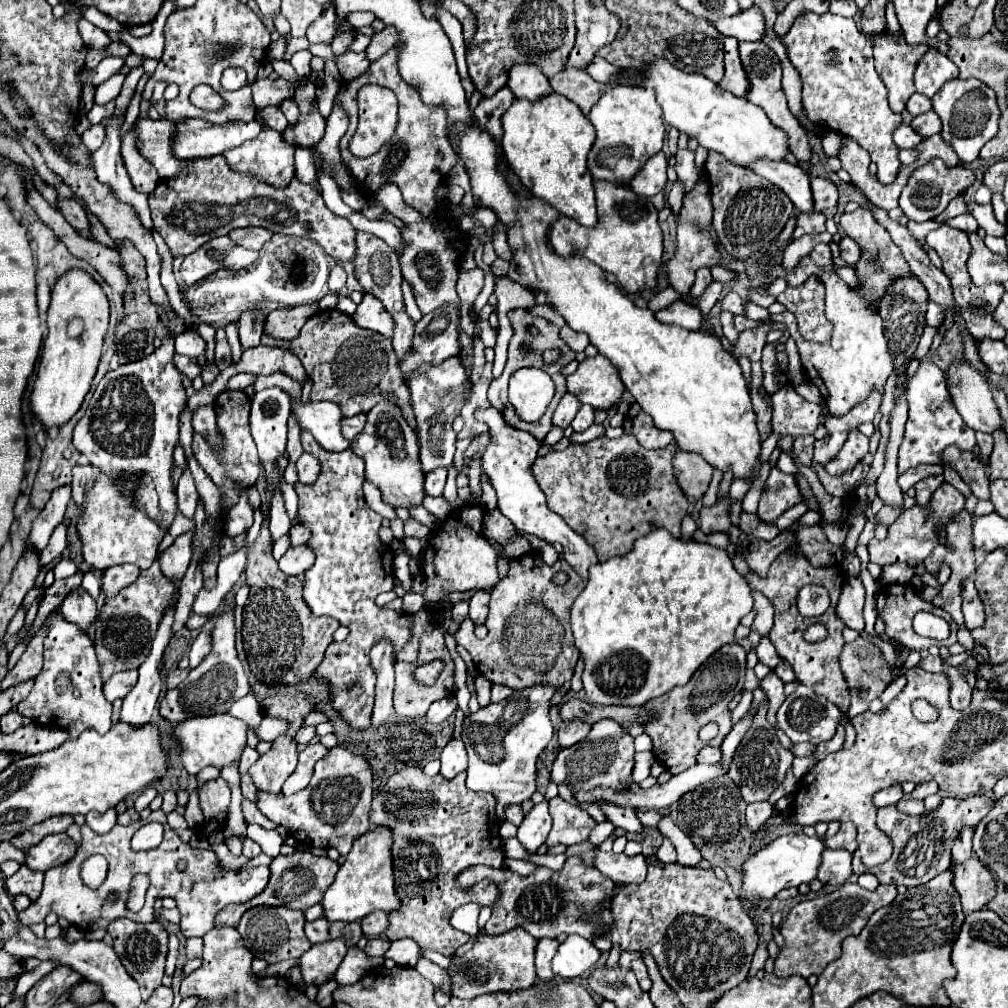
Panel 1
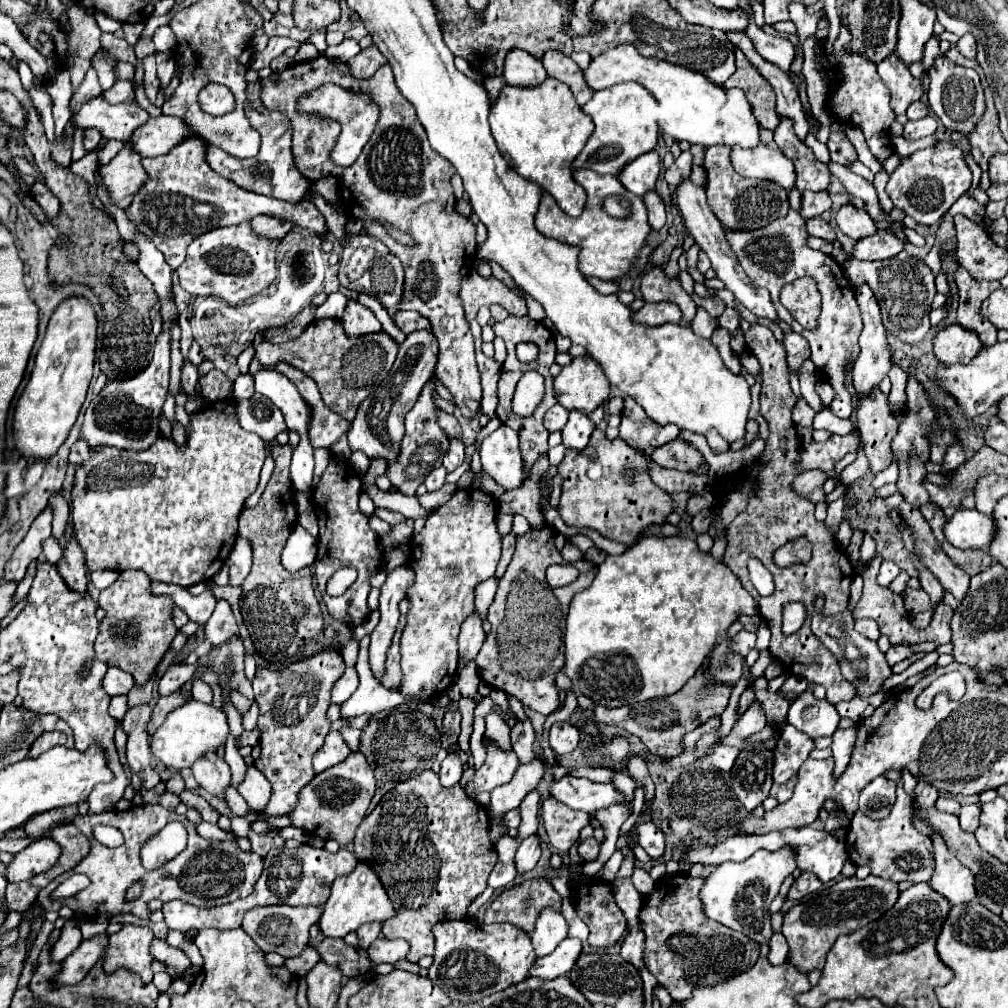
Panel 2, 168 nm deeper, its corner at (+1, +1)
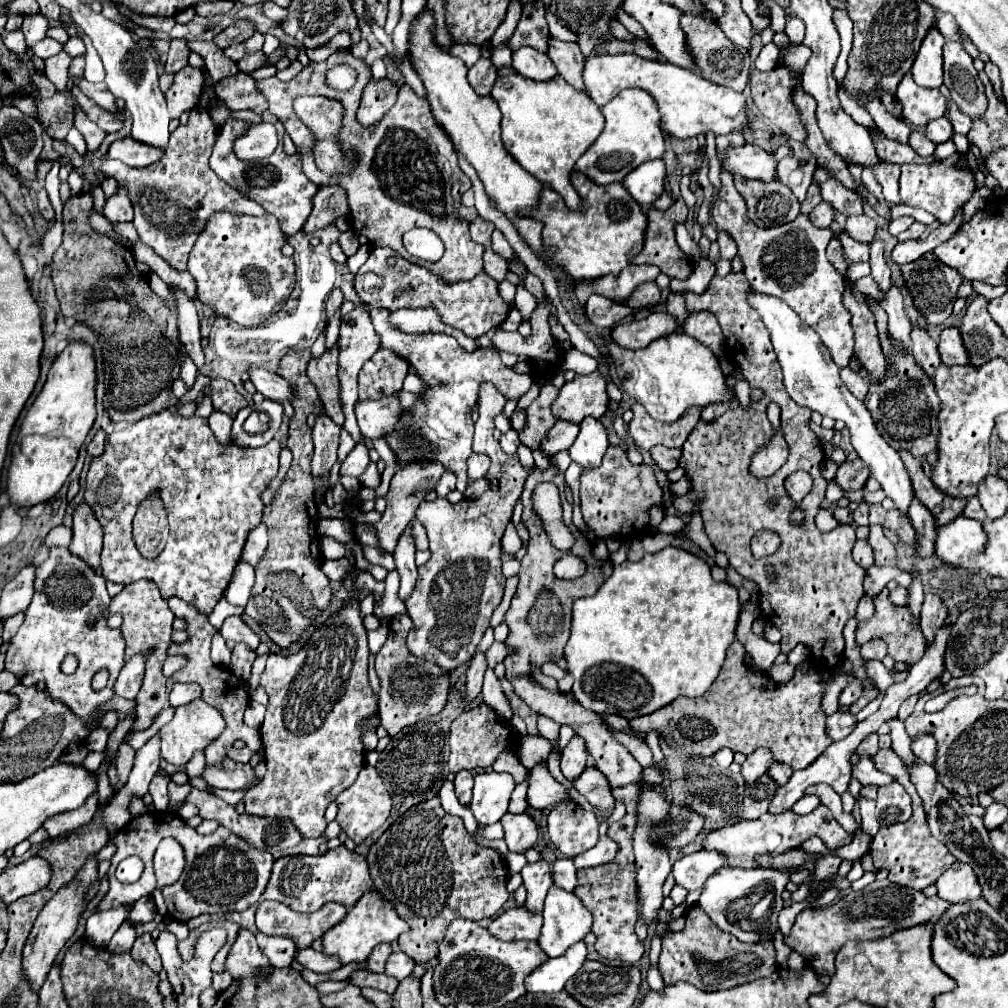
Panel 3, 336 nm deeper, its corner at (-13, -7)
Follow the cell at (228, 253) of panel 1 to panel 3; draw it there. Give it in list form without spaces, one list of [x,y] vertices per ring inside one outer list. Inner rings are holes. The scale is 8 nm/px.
[[[213,212],[211,218],[205,222],[199,238],[189,254],[189,272],[197,282],[197,292],[203,304],[215,308],[217,314],[227,316],[229,320],[237,322],[239,326],[251,328],[267,318],[271,318],[281,304],[289,298],[295,286],[295,262],[281,254],[281,246],[285,244],[285,234],[279,228],[275,216],[265,214],[261,218],[247,216],[247,214],[233,214],[233,212]]]

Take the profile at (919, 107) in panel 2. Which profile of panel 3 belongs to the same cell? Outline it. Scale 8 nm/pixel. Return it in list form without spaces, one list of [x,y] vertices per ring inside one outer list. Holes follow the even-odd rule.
[[[945,116],[943,118],[935,118],[935,120],[931,120],[931,124],[927,124],[925,134],[933,144],[943,144],[943,142],[951,140],[953,126]]]

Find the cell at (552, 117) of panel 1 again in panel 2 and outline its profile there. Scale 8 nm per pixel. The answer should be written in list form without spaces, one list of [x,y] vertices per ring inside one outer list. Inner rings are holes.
[[[525,50],[509,52],[503,76],[511,86],[501,90],[501,96],[495,100],[489,114],[491,132],[499,152],[509,160],[517,174],[539,184],[543,192],[549,192],[565,214],[581,216],[587,192],[573,178],[573,160],[587,144],[593,132],[593,120],[589,120],[589,116],[577,106],[571,90],[553,78],[547,80],[541,60],[533,58]]]

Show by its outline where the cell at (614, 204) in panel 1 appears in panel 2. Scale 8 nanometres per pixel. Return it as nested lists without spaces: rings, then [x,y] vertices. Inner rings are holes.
[[[575,170],[573,178],[587,190],[587,204],[583,214],[579,218],[565,216],[565,212],[561,212],[557,202],[549,194],[543,194],[535,218],[535,226],[547,238],[555,238],[559,242],[579,246],[581,248],[579,266],[585,276],[597,276],[611,282],[621,280],[631,272],[633,262],[639,256],[639,250],[645,246],[651,234],[651,226],[647,220],[647,206],[643,198],[633,196],[627,188],[623,188],[623,184],[615,176],[599,176],[595,172]],[[607,198],[615,200],[619,210],[617,214],[607,212],[605,208]]]

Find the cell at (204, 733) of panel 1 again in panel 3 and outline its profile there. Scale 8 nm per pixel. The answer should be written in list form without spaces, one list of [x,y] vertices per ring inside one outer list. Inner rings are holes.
[[[201,698],[193,700],[189,704],[177,706],[175,714],[173,714],[173,720],[167,722],[159,730],[159,736],[161,736],[161,758],[165,758],[167,762],[171,762],[175,766],[185,766],[191,760],[191,756],[197,750],[205,750],[205,746],[211,740],[215,740],[223,732],[223,728],[225,728],[225,724],[223,724],[223,716],[219,714],[219,710],[211,708]]]

